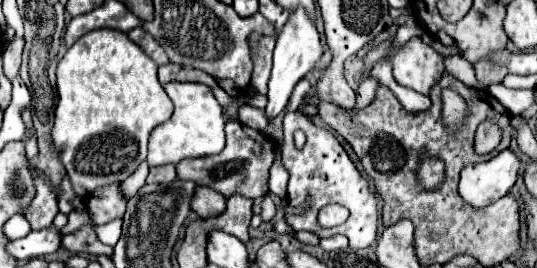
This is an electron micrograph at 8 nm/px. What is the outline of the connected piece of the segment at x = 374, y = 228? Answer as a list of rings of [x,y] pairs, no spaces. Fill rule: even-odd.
[[[288,112],[284,116],[284,146],[282,146],[282,162],[290,174],[288,180],[288,206],[296,208],[300,204],[306,204],[306,214],[286,214],[286,222],[296,230],[308,230],[318,234],[320,238],[330,238],[334,234],[344,234],[350,240],[352,250],[370,248],[376,242],[378,234],[378,200],[372,194],[368,182],[362,178],[362,174],[356,170],[354,162],[338,142],[338,138],[316,124],[310,122],[302,112]],[[294,130],[306,132],[306,146],[302,150],[296,150],[292,134]],[[326,204],[340,204],[350,210],[350,218],[336,228],[320,228],[316,222],[318,210]]]

